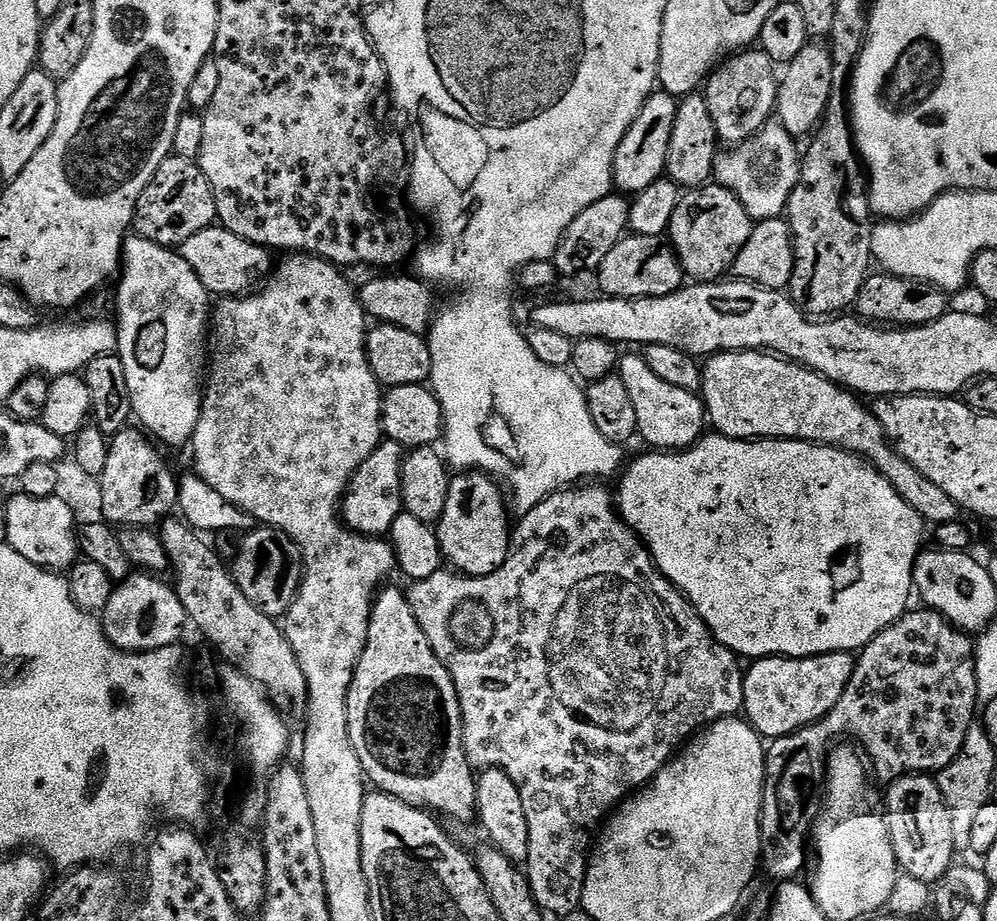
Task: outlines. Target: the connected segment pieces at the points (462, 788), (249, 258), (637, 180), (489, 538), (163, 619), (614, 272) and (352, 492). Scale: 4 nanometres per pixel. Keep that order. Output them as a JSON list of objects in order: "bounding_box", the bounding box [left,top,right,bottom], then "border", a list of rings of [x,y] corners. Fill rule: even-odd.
[{"bounding_box":[348,587,476,820],"border":[[[381,587],[372,601],[368,641],[348,691],[350,742],[354,742],[365,777],[371,783],[373,780],[379,791],[413,808],[441,812],[452,820],[473,819],[476,776],[464,753],[464,723],[456,687],[446,666],[434,654],[426,634],[422,634],[422,626],[414,618],[407,595],[388,587]]]},{"bounding_box":[178,226,274,298],"border":[[[223,226],[198,230],[198,234],[186,238],[186,242],[179,245],[178,251],[186,266],[198,274],[202,286],[216,298],[251,293],[274,268],[273,253],[269,249],[251,244],[246,238],[238,238],[238,234]]]},{"bounding_box":[612,92,677,194],"border":[[[653,92],[618,142],[612,162],[612,183],[621,193],[635,194],[646,190],[646,186],[665,175],[666,150],[670,146],[670,130],[674,126],[677,103],[677,97],[671,96],[669,92]]]},{"bounding_box":[434,470,514,576],"border":[[[464,470],[449,479],[446,508],[434,527],[440,552],[455,571],[466,576],[485,576],[508,560],[514,536],[508,533],[504,500],[506,504],[505,489],[487,472]]]},{"bounding_box":[100,570,189,652],"border":[[[136,570],[113,587],[109,601],[100,613],[100,621],[108,641],[116,648],[124,652],[151,652],[154,649],[173,647],[180,642],[178,640],[184,632],[184,624],[189,623],[189,618],[184,613],[175,587],[169,581],[166,583],[162,580],[164,579],[155,573]]]},{"bounding_box":[598,235,686,300],"border":[[[625,235],[614,250],[602,258],[598,269],[600,288],[605,297],[618,296],[621,300],[662,298],[685,287],[686,277],[676,252],[664,236]]]},{"bounding_box":[342,438,406,538],"border":[[[387,438],[366,458],[349,481],[342,501],[342,519],[354,532],[364,536],[384,538],[391,533],[394,518],[404,511],[400,489],[400,467],[404,464],[406,449],[403,444]]]}]

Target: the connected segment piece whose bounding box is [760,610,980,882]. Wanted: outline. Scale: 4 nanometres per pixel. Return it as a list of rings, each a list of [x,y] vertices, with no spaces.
[[[905,611],[891,626],[883,628],[866,647],[859,649],[846,690],[842,690],[842,696],[823,720],[779,736],[767,745],[764,797],[760,807],[760,846],[762,865],[773,876],[773,881],[795,880],[804,868],[804,839],[807,836],[809,839],[813,831],[814,813],[818,808],[817,796],[826,780],[826,753],[830,748],[828,740],[835,736],[848,738],[848,735],[852,735],[851,739],[863,749],[866,756],[868,751],[867,759],[875,779],[877,776],[883,782],[891,782],[909,774],[938,774],[950,762],[954,762],[962,750],[966,734],[974,726],[975,720],[972,719],[975,716],[977,719],[980,700],[973,637],[955,628],[940,612],[912,611]]]

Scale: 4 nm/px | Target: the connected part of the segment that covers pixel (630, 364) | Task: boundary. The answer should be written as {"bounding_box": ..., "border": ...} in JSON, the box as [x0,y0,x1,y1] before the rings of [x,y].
{"bounding_box":[618,355,706,450],"border":[[[621,355],[618,360],[618,375],[630,394],[630,403],[638,418],[636,431],[639,439],[648,443],[652,450],[683,450],[691,447],[705,433],[706,413],[704,401],[697,393],[682,390],[682,386],[670,386],[658,378],[650,366],[646,366],[643,355]]]}

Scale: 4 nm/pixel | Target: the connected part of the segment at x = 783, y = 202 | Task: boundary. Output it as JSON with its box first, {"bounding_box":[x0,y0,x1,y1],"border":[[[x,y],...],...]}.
{"bounding_box":[713,122,802,221],"border":[[[767,122],[754,135],[738,145],[721,151],[715,160],[713,179],[739,198],[753,221],[781,217],[787,209],[790,194],[800,177],[802,154],[791,136],[778,122]]]}

